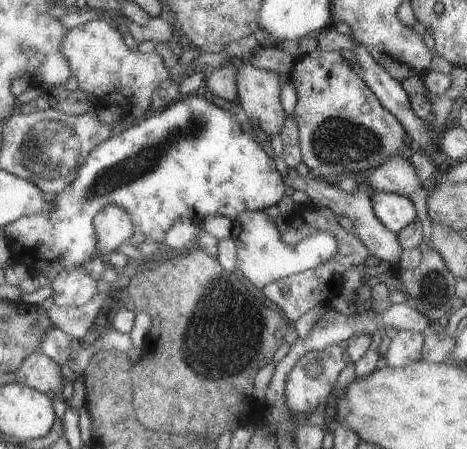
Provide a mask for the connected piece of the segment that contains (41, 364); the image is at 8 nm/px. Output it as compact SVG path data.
M34 351L16 371L16 382L51 394L62 388L66 380L60 364L40 351Z

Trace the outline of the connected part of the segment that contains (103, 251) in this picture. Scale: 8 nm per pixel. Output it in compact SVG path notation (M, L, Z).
M116 204L100 212L94 220L94 229L98 242L97 251L105 261L107 256L118 252L119 247L127 244L136 234L131 214Z

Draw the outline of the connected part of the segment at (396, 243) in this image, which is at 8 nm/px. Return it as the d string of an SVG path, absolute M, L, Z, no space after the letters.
M294 169L288 170L288 178L284 183L293 188L293 190L303 190L311 198L313 205L320 208L326 207L335 215L344 215L353 222L356 236L367 246L369 253L379 259L379 261L388 262L390 265L399 262L404 249L401 247L398 234L388 230L375 215L372 206L372 192L365 186L352 194L345 193L339 186L325 182L325 179L315 177L298 176Z

